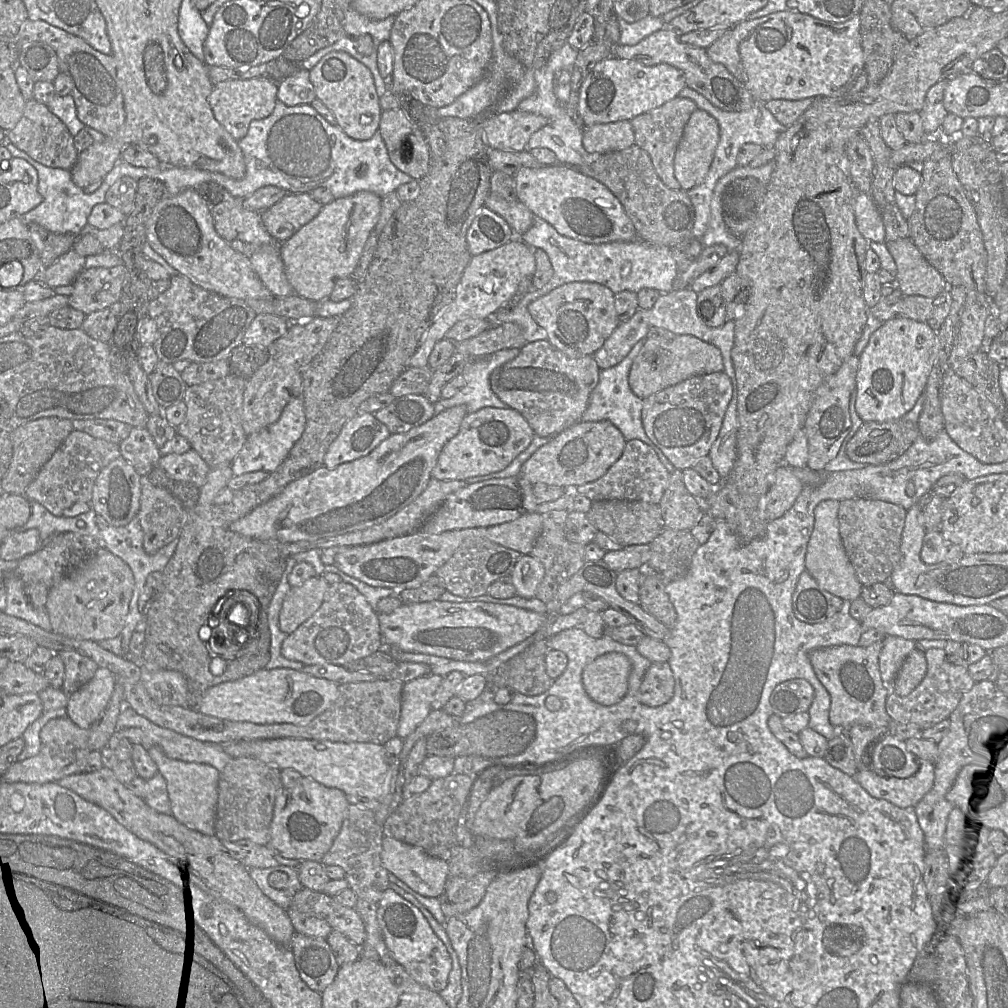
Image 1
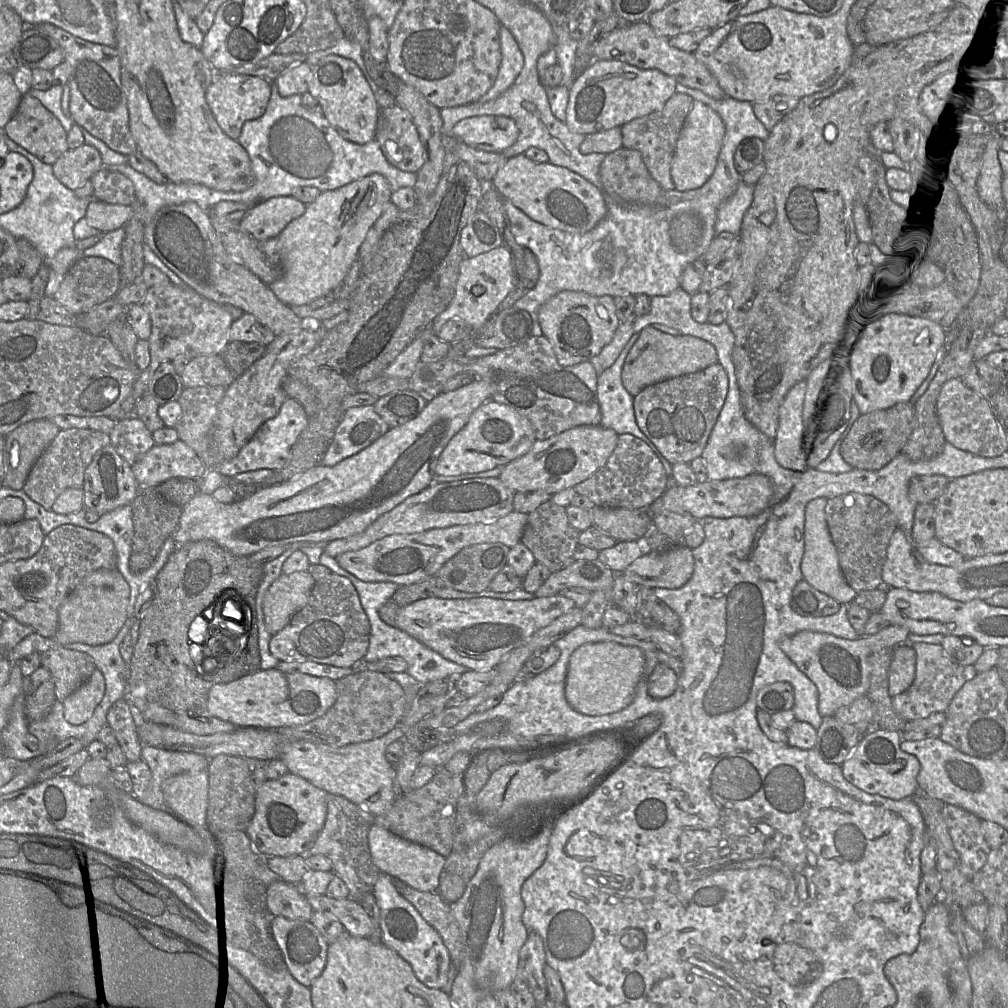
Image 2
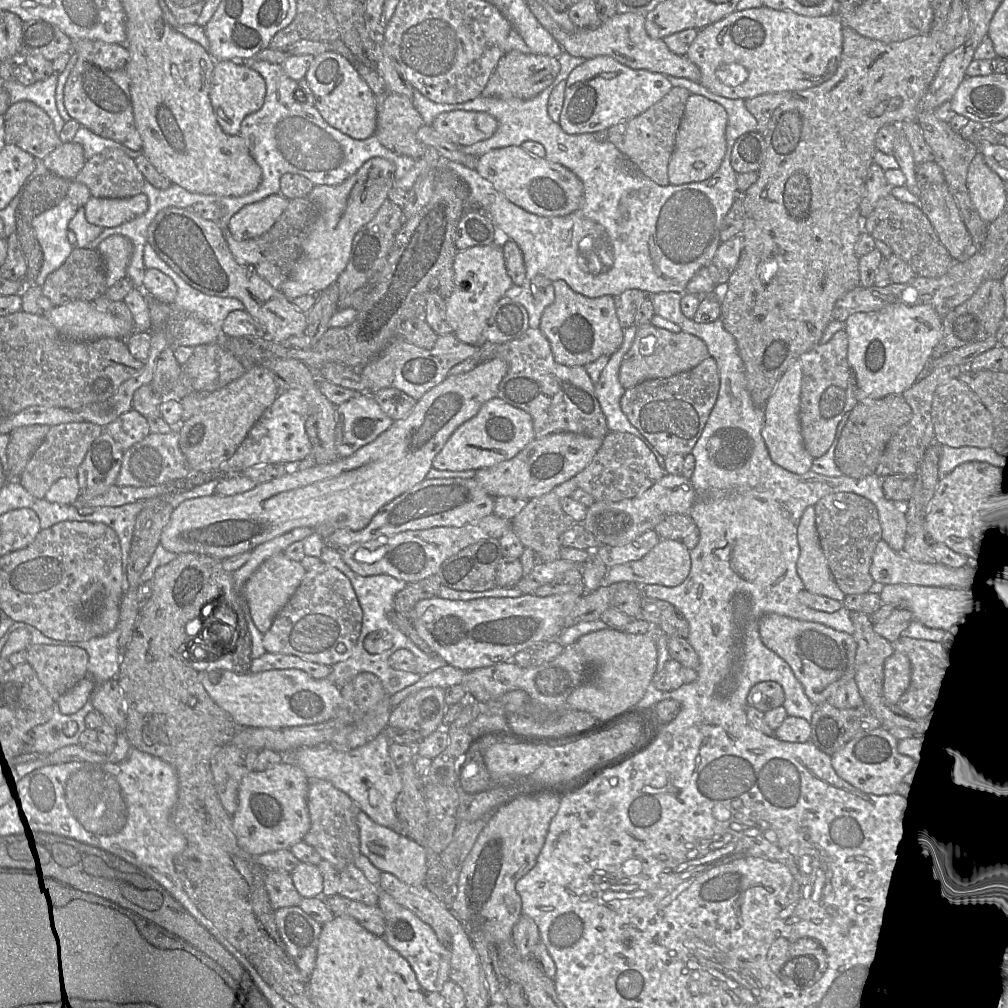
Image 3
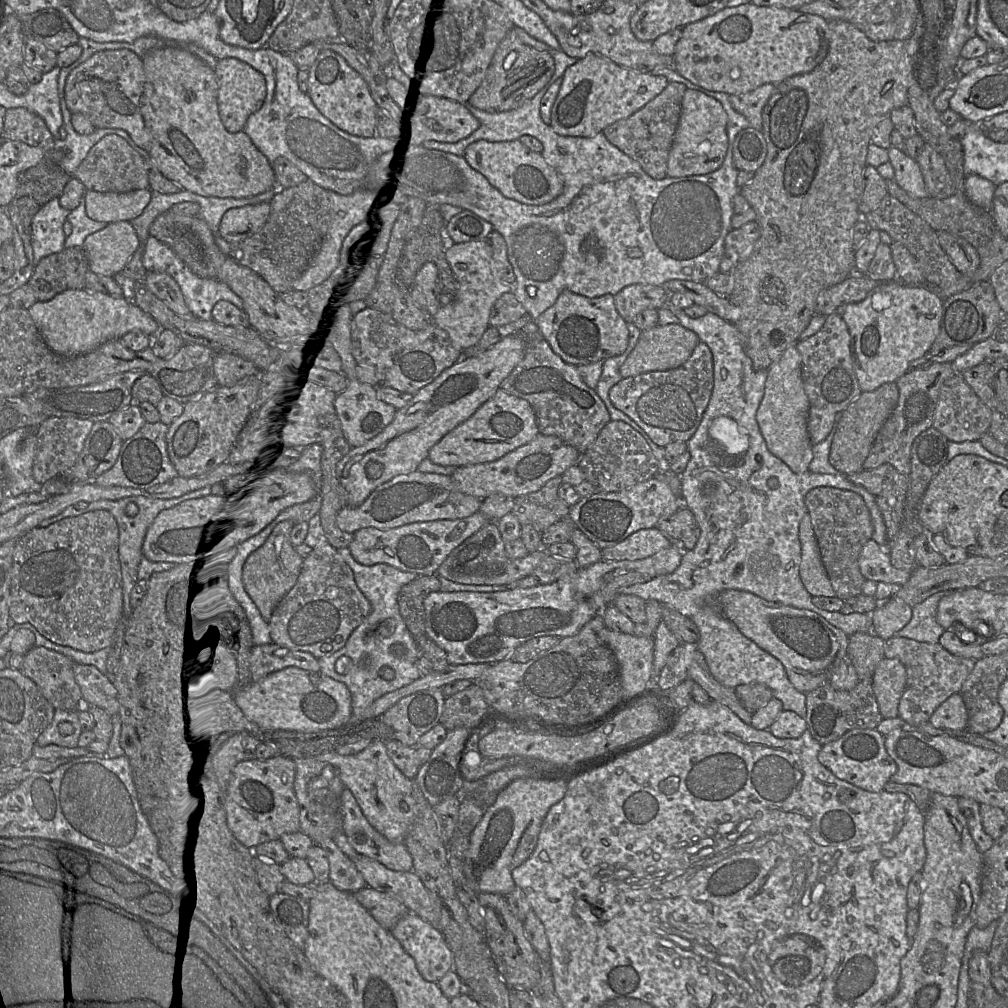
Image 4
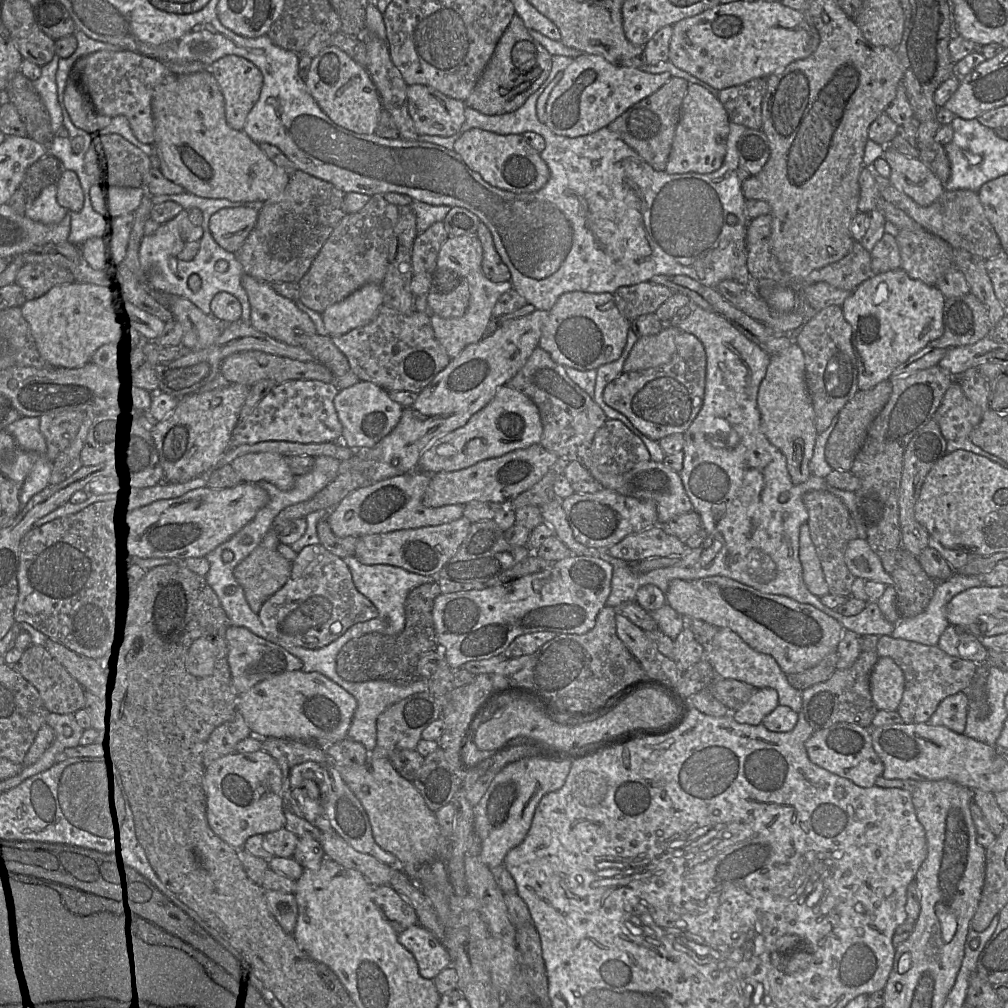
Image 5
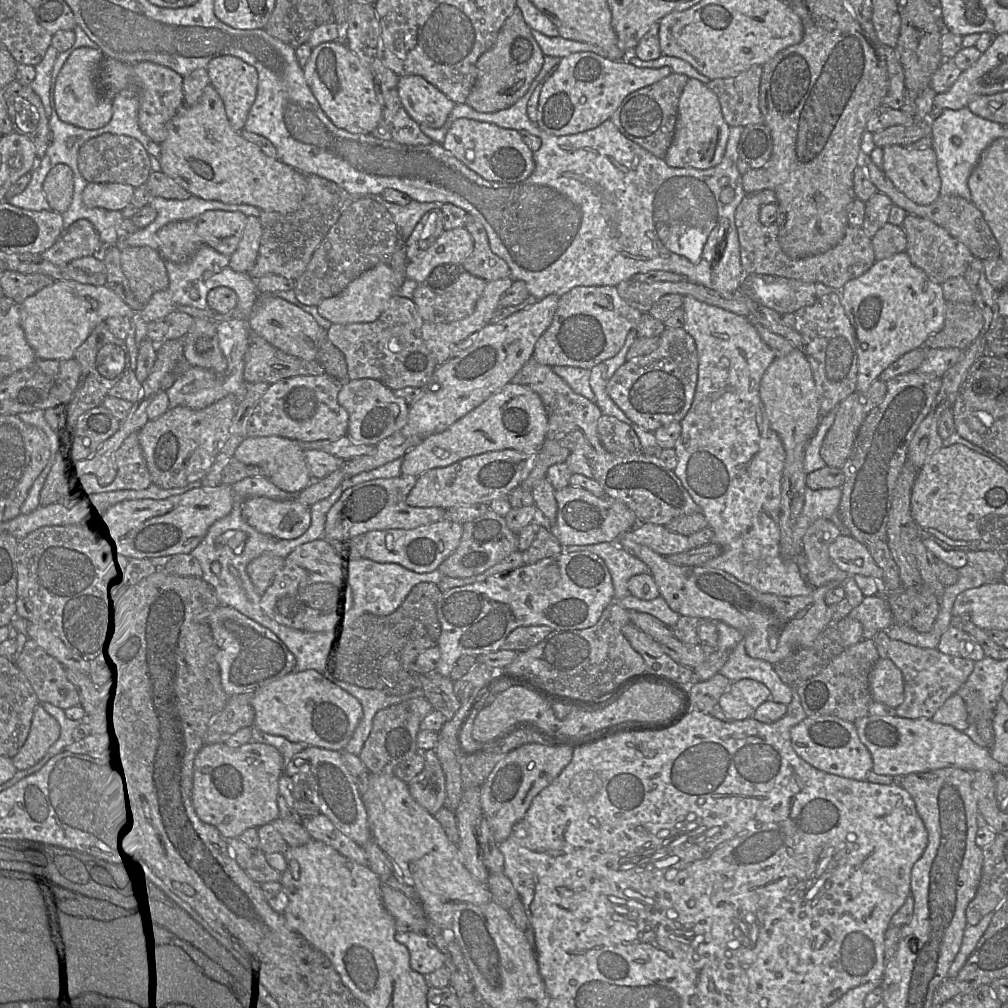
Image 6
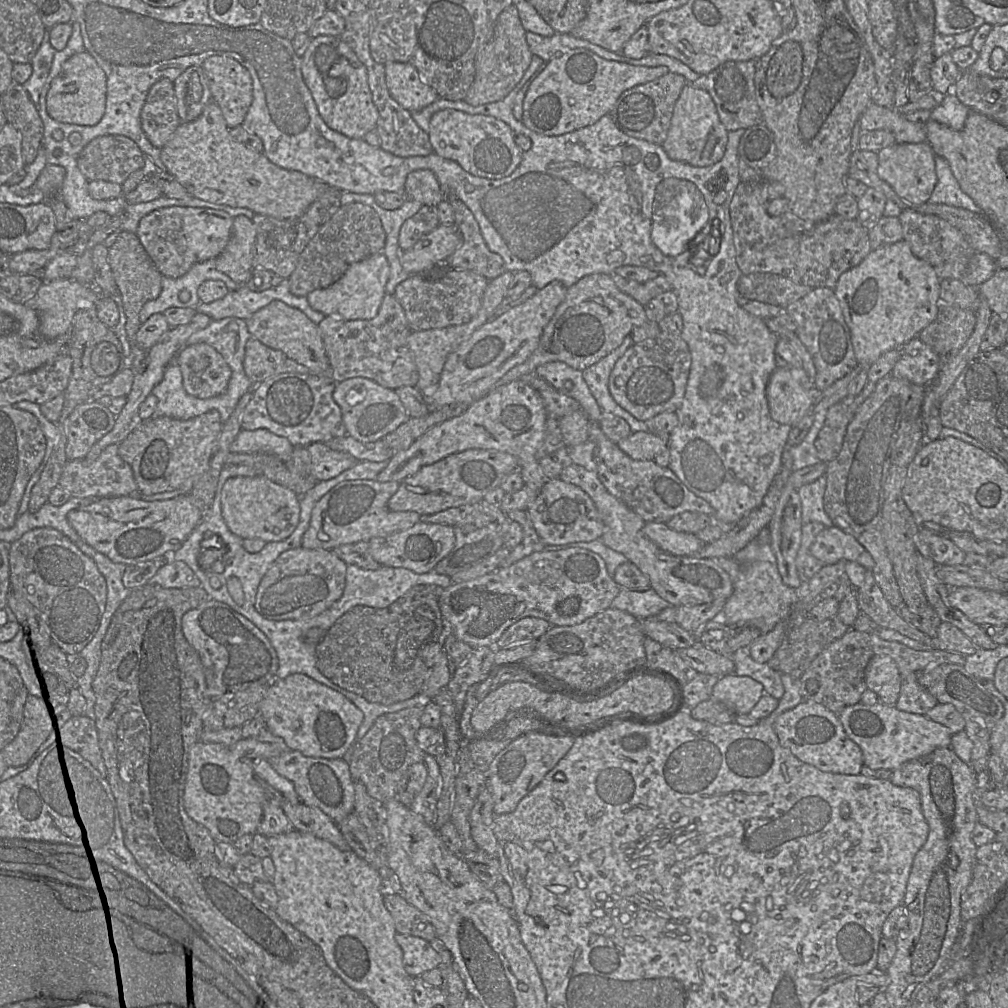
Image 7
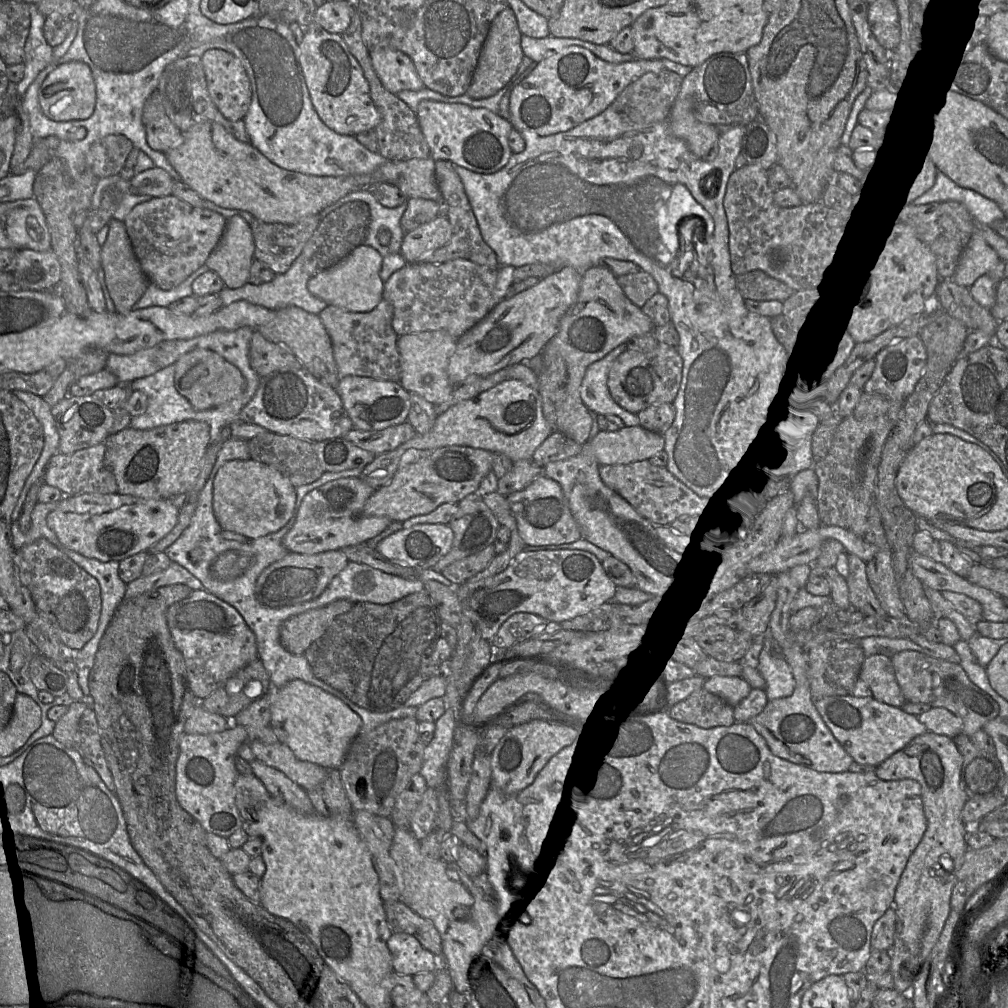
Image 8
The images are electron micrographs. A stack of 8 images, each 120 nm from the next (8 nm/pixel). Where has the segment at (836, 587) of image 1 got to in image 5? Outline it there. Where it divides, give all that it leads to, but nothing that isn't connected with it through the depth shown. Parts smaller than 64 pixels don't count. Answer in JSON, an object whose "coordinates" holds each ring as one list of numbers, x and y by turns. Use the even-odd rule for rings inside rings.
{"coordinates":[[807,522,800,526,799,560,801,562,802,576,807,589,818,597,829,594,829,588,825,581,815,546,810,537]]}

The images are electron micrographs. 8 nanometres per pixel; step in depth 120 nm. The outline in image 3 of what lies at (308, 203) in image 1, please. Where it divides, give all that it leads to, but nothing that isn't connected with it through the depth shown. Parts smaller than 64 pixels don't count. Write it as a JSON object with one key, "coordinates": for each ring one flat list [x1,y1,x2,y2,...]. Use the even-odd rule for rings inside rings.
{"coordinates":[[280,194,245,205,228,221,228,229,237,240,250,240,265,234,286,210,289,200]]}

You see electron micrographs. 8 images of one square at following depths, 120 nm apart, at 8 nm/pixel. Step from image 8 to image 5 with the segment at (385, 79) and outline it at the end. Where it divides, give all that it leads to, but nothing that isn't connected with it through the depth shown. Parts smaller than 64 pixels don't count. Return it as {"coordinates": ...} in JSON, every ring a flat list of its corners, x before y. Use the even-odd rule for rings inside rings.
{"coordinates":[[415,84,407,88,408,112,419,136,450,137,465,121,464,101,442,94,432,87]]}

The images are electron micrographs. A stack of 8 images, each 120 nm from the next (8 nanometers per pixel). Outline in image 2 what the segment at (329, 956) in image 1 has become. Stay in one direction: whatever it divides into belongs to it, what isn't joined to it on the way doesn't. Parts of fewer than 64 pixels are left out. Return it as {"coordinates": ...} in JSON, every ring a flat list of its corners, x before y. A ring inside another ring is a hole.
{"coordinates":[[284,916,272,917,271,933,281,950,292,976,304,986,310,987,324,970,329,943,310,920,292,920]]}

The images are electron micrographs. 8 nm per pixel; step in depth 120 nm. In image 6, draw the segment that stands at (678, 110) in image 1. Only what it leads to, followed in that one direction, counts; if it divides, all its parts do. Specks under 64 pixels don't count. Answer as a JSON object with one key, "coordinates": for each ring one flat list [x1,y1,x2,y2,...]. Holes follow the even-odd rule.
{"coordinates":[[672,72,660,81,629,94,612,114,611,121,629,140,659,158,664,158,675,133,678,104,689,78]]}

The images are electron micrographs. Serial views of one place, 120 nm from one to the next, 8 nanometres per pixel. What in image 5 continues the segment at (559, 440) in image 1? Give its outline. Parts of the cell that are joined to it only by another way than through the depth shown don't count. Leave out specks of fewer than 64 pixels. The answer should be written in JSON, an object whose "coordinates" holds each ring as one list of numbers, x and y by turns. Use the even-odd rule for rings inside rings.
{"coordinates":[[533,444,526,449,516,449,500,457,482,460,464,469,435,473,431,475,422,504,425,507,441,507,466,505,472,501,509,503,539,482,557,459,556,454,547,451,540,444]]}

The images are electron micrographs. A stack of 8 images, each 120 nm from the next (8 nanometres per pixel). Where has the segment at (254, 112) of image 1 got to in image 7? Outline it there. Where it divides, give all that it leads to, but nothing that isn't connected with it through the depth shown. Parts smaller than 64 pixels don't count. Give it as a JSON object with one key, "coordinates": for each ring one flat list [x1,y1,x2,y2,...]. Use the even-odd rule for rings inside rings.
{"coordinates":[[228,55,208,57,202,68,212,101,220,107,229,129,241,125,253,100,249,71]]}

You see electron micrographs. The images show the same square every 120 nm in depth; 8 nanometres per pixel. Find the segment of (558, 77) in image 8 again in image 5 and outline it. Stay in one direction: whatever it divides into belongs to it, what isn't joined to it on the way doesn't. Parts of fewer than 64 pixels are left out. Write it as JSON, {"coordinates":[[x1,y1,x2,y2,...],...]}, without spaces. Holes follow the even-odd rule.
{"coordinates":[[581,54,563,71,560,82,553,88,545,112,545,124,558,135,578,137,607,127,629,107,656,92,671,78,669,72,651,74,639,68,613,65,597,54]]}

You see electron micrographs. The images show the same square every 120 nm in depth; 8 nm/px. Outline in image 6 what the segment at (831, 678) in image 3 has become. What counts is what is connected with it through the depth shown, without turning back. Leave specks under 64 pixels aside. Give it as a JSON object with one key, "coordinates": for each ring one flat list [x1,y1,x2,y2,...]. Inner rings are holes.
{"coordinates":[[619,537,621,547,643,561,658,586,660,596,680,616,700,618,705,621,722,621,739,630,744,638,747,654,756,659,775,664,797,649,807,647,831,623,825,595,840,582,830,582,816,587,807,596,784,597,761,593,741,582,731,574,710,567,683,566,670,563,666,557,647,546]]}

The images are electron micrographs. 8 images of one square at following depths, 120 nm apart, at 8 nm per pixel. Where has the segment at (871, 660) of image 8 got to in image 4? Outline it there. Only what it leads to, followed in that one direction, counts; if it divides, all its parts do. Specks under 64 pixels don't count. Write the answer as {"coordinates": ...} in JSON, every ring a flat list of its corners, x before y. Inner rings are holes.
{"coordinates":[[883,658,872,676,872,689,883,718,898,716,898,706,907,683,905,666,899,659]]}

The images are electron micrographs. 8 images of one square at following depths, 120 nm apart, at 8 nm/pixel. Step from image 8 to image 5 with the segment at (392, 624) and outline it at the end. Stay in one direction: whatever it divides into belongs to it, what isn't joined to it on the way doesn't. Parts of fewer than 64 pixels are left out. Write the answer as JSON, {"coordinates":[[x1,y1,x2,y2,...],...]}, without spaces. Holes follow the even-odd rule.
{"coordinates":[[433,581,430,583,423,583,422,585,411,590,410,593,408,594,408,597,407,597,406,603,405,603,405,628,404,628,404,630,396,636,385,635,385,634,374,632,374,633,368,633,368,634,362,635,358,638,354,638,354,639,348,641,341,648,341,650,339,651,339,653,337,654,337,657,336,657,336,671,337,671,338,675,342,679,349,681,349,682,366,682,366,681,372,681,372,680,385,680,385,681,389,681,393,684,402,685,402,686,411,684,417,678,424,678,424,677,419,677,418,671,417,671,417,665,418,665,418,661,426,653,433,651,433,650,437,649,437,647,438,647,434,620,433,620,433,616,432,616,432,610,433,610,434,600,440,594,441,594,440,586,436,581]]}

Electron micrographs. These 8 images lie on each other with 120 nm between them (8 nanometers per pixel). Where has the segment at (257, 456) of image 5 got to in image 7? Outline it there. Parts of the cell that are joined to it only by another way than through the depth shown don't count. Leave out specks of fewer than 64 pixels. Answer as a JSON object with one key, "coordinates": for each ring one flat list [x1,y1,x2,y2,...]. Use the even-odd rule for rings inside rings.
{"coordinates":[[241,429,230,446,231,453,269,453,288,459,294,446,286,438,274,434,267,429]]}

